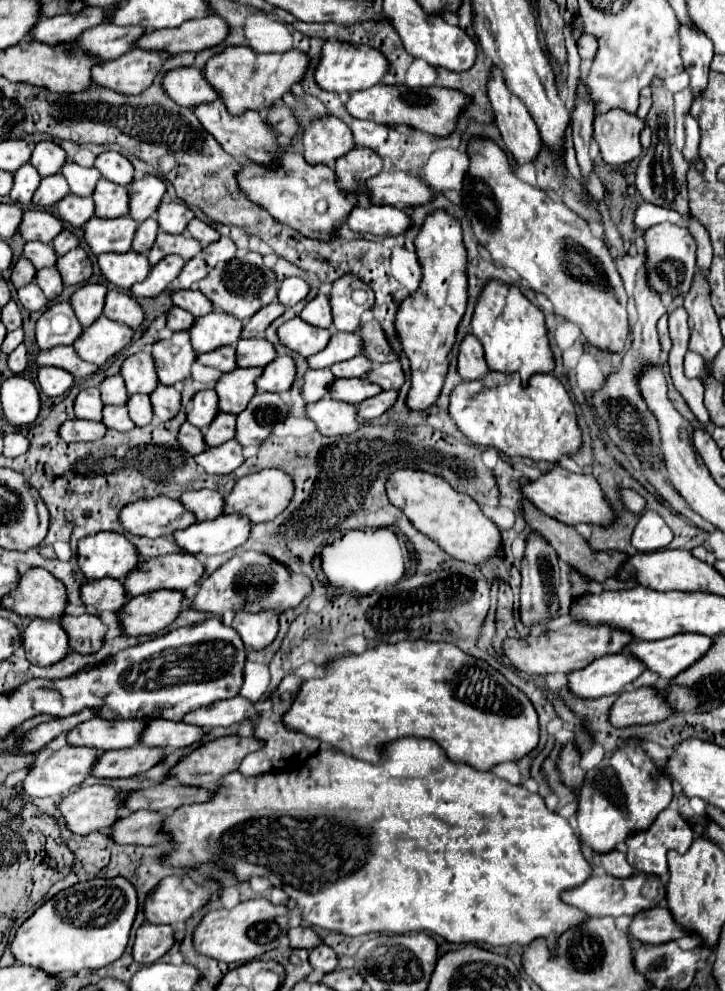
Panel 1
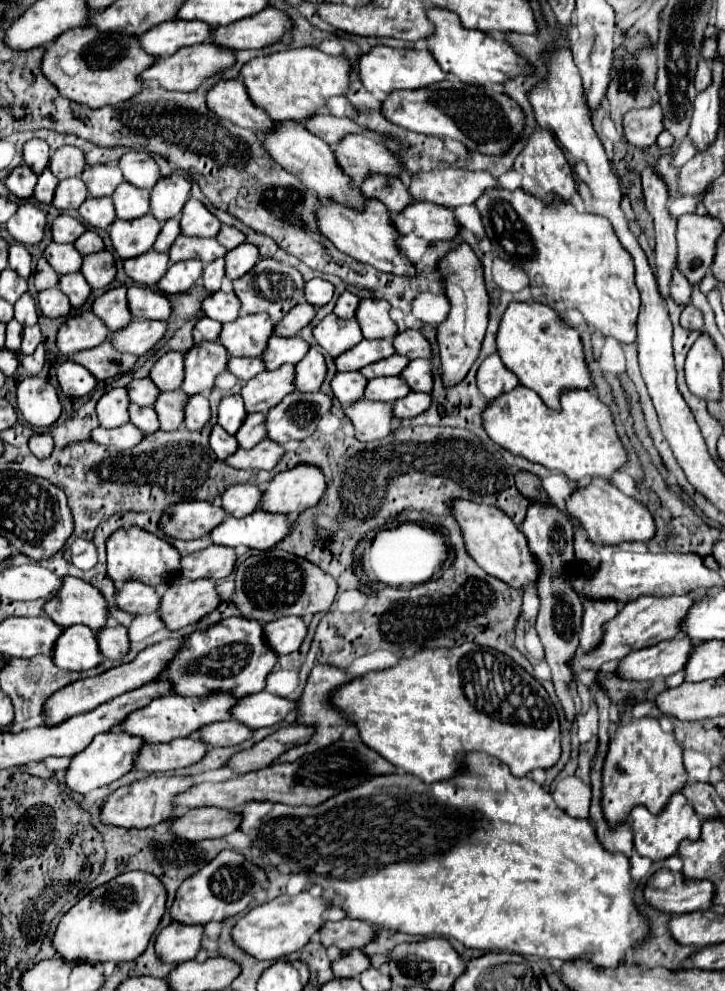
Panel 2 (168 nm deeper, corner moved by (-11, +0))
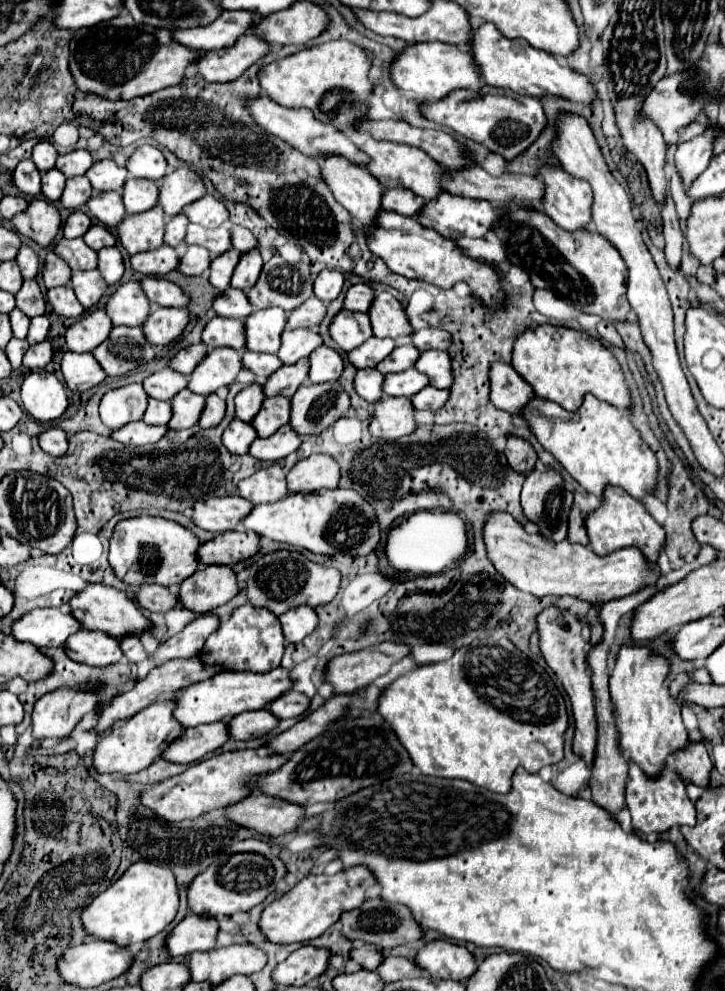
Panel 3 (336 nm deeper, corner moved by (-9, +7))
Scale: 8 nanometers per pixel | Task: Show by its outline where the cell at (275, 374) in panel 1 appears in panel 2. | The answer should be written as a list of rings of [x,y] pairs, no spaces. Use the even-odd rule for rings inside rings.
[[[309,350],[307,356],[297,364],[295,386],[301,392],[317,392],[327,376],[327,362],[325,356],[317,350]]]

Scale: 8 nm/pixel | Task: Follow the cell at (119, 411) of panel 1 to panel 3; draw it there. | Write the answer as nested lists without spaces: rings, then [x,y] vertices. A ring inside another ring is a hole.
[[[149,397],[143,421],[149,425],[167,425],[169,417],[171,417],[171,405],[167,401],[157,401]]]

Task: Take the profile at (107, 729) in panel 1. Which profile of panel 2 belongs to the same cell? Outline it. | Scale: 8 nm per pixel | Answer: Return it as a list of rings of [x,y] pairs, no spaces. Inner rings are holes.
[[[211,692],[211,696],[161,696],[155,698],[149,706],[135,710],[129,718],[119,724],[117,728],[135,736],[141,736],[145,742],[169,742],[175,738],[191,736],[207,724],[231,720],[231,708],[237,704],[231,694],[227,692]]]

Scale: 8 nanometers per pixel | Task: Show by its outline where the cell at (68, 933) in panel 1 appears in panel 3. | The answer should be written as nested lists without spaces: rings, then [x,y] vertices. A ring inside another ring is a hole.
[[[133,863],[111,887],[99,893],[91,905],[81,911],[81,925],[87,935],[101,941],[111,941],[119,947],[143,943],[161,933],[175,917],[179,895],[175,877],[165,865]]]

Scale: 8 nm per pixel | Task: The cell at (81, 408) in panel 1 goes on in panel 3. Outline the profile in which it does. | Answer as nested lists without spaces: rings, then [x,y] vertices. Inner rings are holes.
[[[129,383],[125,387],[109,389],[99,405],[101,421],[109,429],[119,429],[129,421],[137,421],[143,417],[147,405],[147,393],[139,383]]]

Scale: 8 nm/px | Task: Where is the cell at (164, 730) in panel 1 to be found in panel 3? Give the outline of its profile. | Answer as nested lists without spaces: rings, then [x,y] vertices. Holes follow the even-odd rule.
[[[259,709],[259,711],[247,711],[247,713],[241,713],[233,719],[227,721],[227,731],[229,731],[229,737],[233,739],[241,739],[241,741],[247,741],[247,739],[257,739],[265,733],[269,733],[275,725],[277,725],[277,717],[273,717],[267,709]]]

